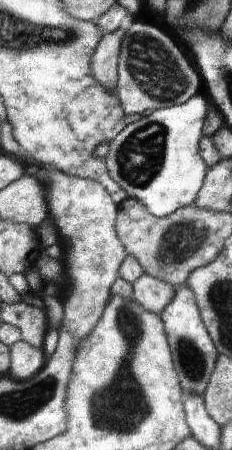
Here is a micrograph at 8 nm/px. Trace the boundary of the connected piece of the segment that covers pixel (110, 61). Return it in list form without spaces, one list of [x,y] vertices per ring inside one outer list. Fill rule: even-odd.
[[[127,23],[113,33],[103,34],[97,43],[96,52],[93,53],[93,77],[107,91],[113,91],[117,87],[119,52],[126,29]]]

